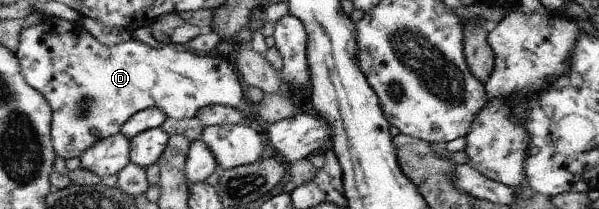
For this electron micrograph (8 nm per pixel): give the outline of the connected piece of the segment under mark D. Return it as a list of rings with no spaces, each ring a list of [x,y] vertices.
[[[50,16],[20,32],[16,52],[25,80],[42,96],[46,96],[46,100],[50,100],[50,108],[54,108],[53,147],[57,156],[63,159],[80,157],[101,139],[120,133],[130,118],[147,108],[160,108],[169,118],[188,119],[209,106],[232,106],[253,125],[262,127],[254,105],[247,98],[242,100],[242,84],[234,68],[222,58],[194,54],[192,50],[184,50],[184,47],[171,42],[162,48],[152,48],[134,39],[116,46],[106,46],[84,28],[81,21],[74,23]]]

